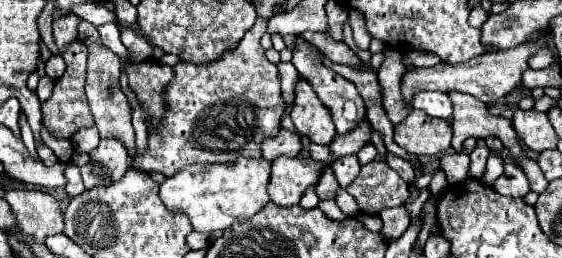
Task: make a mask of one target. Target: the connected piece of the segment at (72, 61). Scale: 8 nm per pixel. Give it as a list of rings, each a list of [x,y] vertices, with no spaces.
[[[75,40],[75,42],[71,42],[67,46],[67,50],[63,52],[63,60],[65,60],[67,68],[65,68],[63,76],[55,80],[53,96],[41,104],[43,126],[51,132],[51,136],[55,136],[59,140],[71,140],[73,134],[79,128],[91,128],[91,126],[95,126],[93,114],[91,114],[87,98],[85,98],[85,90],[83,90],[83,86],[85,86],[87,56],[89,56],[89,48],[81,40]]]

